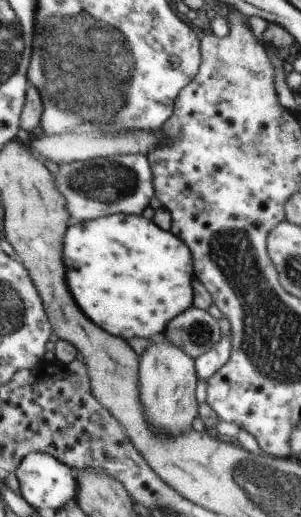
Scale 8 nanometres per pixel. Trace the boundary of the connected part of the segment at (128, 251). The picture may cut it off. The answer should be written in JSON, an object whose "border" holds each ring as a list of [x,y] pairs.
{"border":[[[115,213],[106,217],[83,221],[80,224],[74,224],[74,226],[68,227],[63,239],[63,264],[65,267],[65,282],[67,283],[68,291],[74,302],[76,302],[76,305],[80,308],[80,311],[106,333],[114,337],[122,338],[124,341],[128,341],[132,338],[150,339],[154,336],[164,334],[168,322],[171,322],[176,316],[183,314],[188,308],[193,306],[191,283],[194,274],[192,256],[188,246],[174,234],[161,230],[156,226],[153,220],[147,220],[141,215]]]}

